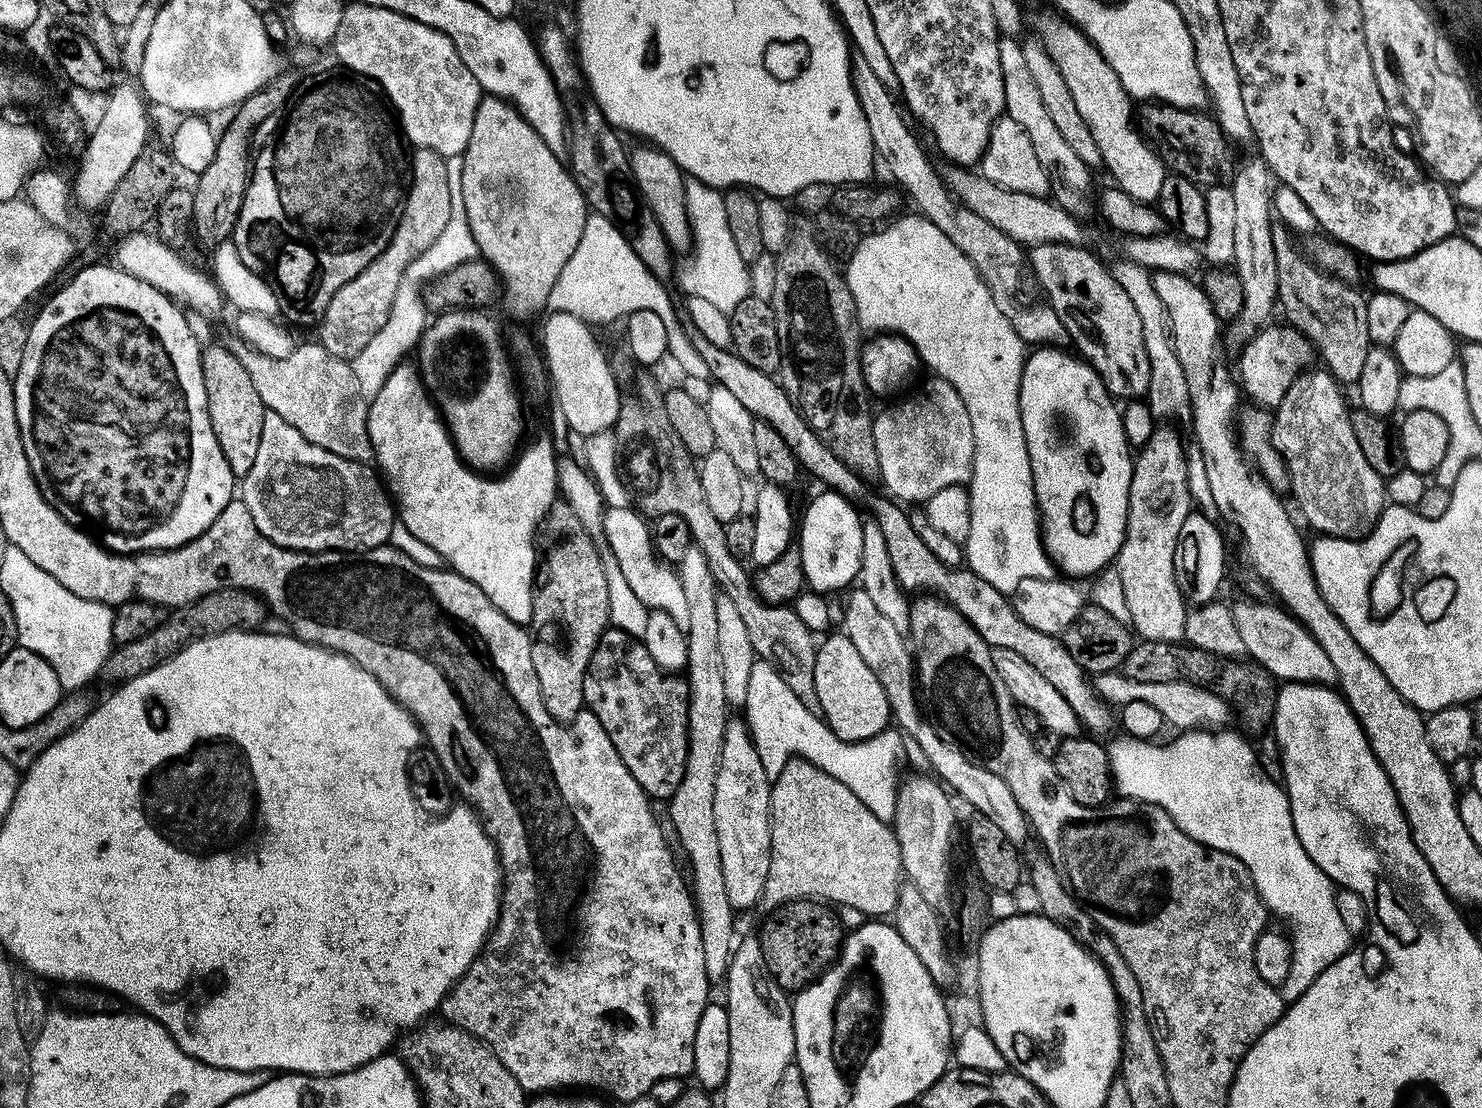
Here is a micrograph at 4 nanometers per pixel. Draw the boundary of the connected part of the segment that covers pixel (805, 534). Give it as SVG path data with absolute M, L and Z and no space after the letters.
M821 491L821 496L816 496L808 504L804 517L798 520L798 543L802 556L802 570L807 587L811 591L821 594L836 592L848 583L855 581L860 574L862 562L862 534L864 533L864 520L856 513L857 505L853 501L840 496L836 492Z

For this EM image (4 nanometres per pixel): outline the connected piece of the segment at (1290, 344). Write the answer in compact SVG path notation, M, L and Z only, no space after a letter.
M1264 326L1259 329L1249 340L1251 340L1240 354L1240 376L1239 383L1242 390L1253 399L1257 405L1276 408L1283 400L1287 388L1296 380L1298 373L1305 367L1311 356L1314 356L1314 347L1297 328L1283 326L1284 328L1268 328Z

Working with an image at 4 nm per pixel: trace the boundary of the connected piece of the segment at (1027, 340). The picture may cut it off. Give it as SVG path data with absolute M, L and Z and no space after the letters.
M859 56L853 59L852 81L855 93L858 94L859 106L862 107L870 129L872 151L878 157L879 163L881 160L888 167L889 174L897 180L895 183L903 189L906 196L908 191L909 198L916 203L915 211L934 222L934 226L938 226L938 230L942 230L942 234L946 234L946 238L950 238L950 242L954 242L954 246L958 246L958 250L962 250L966 258L970 258L974 270L978 270L982 282L986 282L990 298L994 298L994 306L998 306L1006 322L1014 326L1014 334L1018 334L1018 338L1028 346L1048 346L1053 342L1060 342L1060 339L1063 341L1066 336L1064 324L1051 304L1038 295L1030 279L1025 249L1017 244L1014 238L1002 234L998 226L990 226L986 218L980 217L952 195L952 189L942 176L936 174L919 140L910 133L896 106L897 99L893 93L885 89L882 82L871 72L866 60Z

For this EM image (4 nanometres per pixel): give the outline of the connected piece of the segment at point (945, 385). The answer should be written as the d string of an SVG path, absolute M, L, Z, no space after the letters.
M931 379L909 400L897 399L892 402L897 404L890 405L885 412L877 411L872 422L880 463L879 479L884 479L887 491L900 502L927 502L938 490L955 484L967 485L972 478L977 429L970 422L958 390L950 382Z

